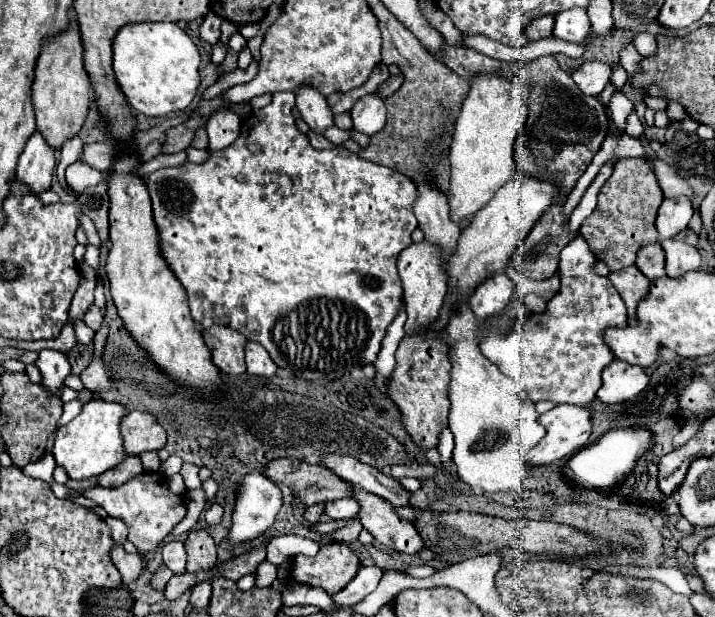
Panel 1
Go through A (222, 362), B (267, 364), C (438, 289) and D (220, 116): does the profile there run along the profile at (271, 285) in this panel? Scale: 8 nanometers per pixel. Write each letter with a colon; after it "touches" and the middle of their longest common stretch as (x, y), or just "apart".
A: touches (228, 327)
B: touches (266, 351)
C: touches (398, 272)
D: touches (234, 140)

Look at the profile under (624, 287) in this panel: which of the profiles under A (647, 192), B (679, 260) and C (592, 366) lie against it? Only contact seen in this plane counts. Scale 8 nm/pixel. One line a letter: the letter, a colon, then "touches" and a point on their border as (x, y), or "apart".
A: touches (622, 268)
B: apart
C: touches (620, 297)

